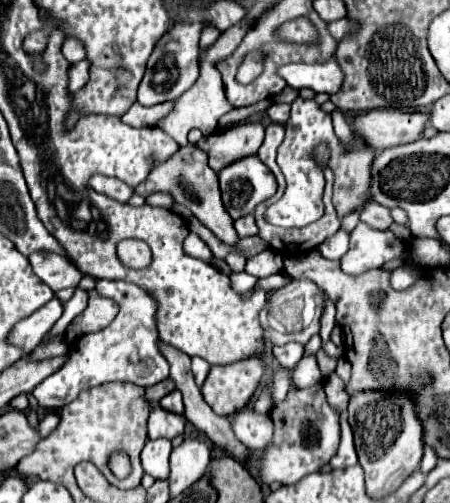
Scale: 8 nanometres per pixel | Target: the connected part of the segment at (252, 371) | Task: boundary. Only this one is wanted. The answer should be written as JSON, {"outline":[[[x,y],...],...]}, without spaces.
{"outline":[[[261,357],[245,359],[233,365],[211,367],[201,393],[217,415],[233,415],[247,407],[261,383],[261,377]]]}

